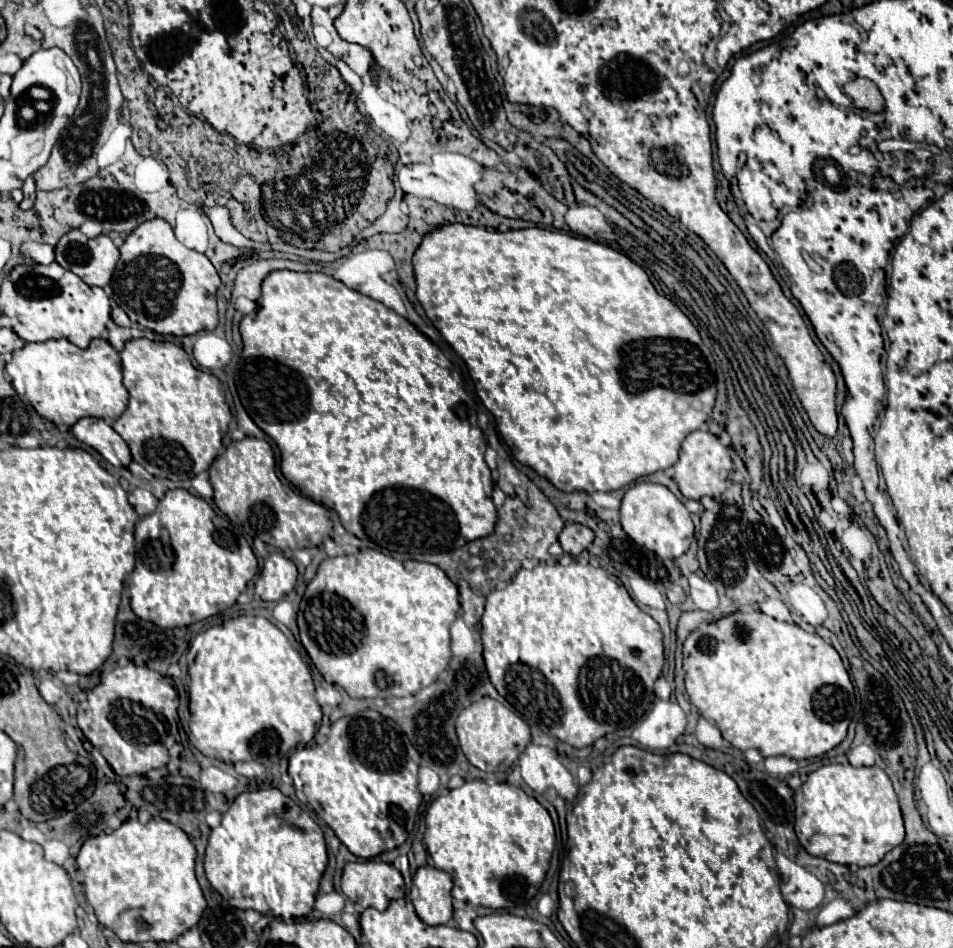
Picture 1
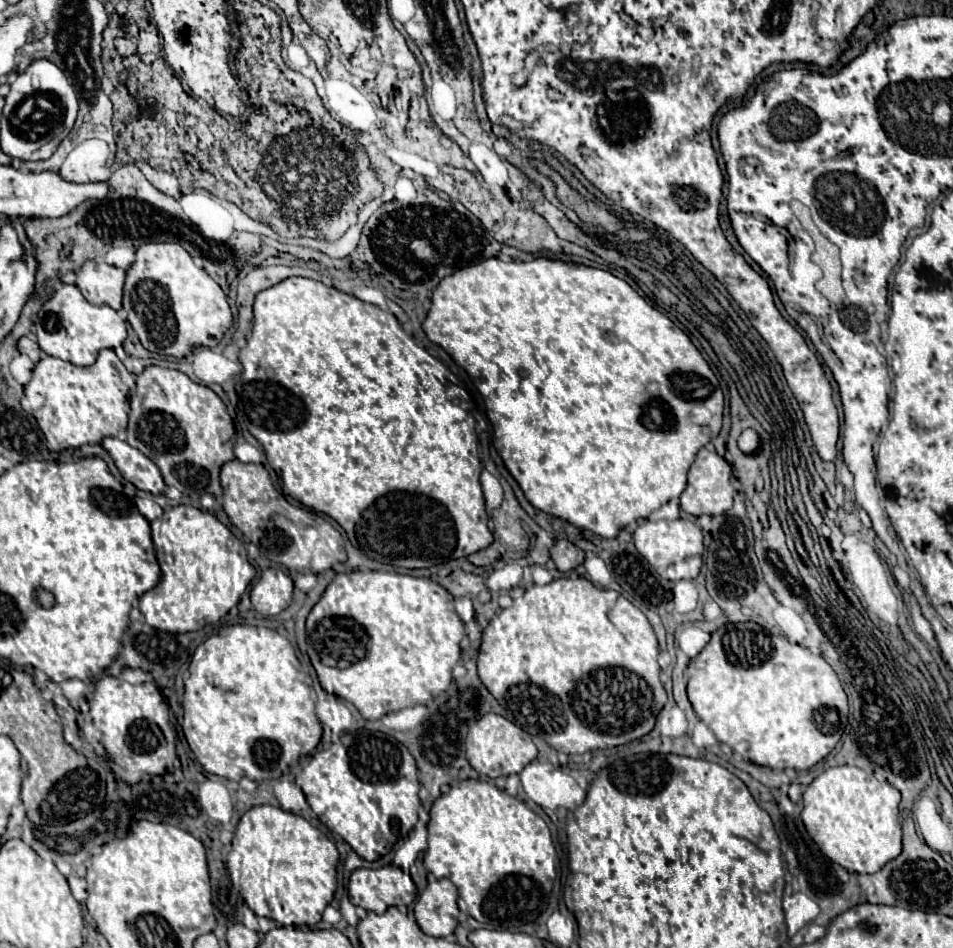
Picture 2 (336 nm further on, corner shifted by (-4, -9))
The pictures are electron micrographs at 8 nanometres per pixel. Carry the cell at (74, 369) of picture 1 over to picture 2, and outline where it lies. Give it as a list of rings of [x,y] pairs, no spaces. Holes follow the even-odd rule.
[[[103,349],[97,355],[97,361],[89,367],[77,367],[59,357],[43,355],[33,369],[31,381],[25,385],[25,395],[21,399],[21,405],[37,419],[37,425],[41,427],[47,439],[47,449],[63,451],[69,447],[81,447],[85,443],[97,445],[101,443],[103,437],[123,437],[129,419],[129,389],[131,388],[136,388],[136,375],[125,369],[125,365],[119,361],[113,349]]]

